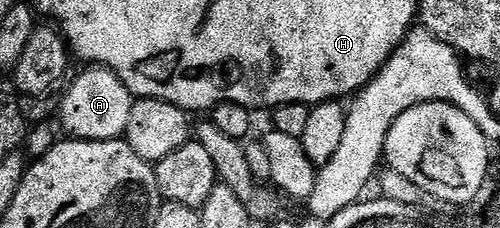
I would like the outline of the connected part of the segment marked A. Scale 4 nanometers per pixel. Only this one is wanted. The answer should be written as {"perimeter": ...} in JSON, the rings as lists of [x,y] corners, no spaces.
{"perimeter":[[[84,68],[84,71],[71,79],[72,87],[64,94],[64,103],[60,106],[58,117],[63,126],[63,133],[69,139],[82,140],[110,140],[123,139],[128,132],[130,124],[130,108],[134,96],[118,80],[112,70],[103,68]]]}

